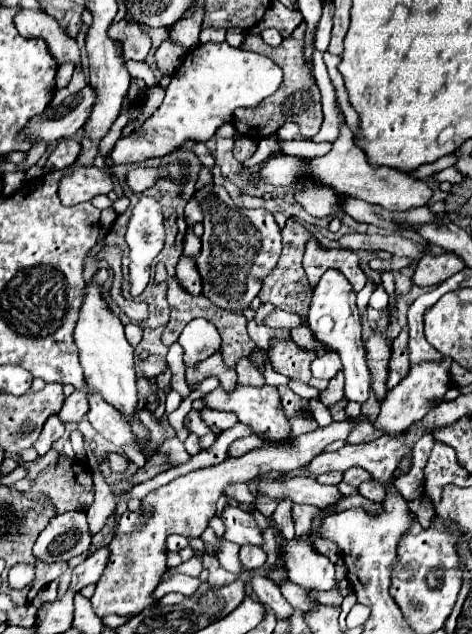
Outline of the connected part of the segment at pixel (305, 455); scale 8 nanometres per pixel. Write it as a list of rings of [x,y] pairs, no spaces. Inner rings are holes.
[[[366,417],[348,419],[342,423],[332,423],[330,427],[318,427],[318,431],[300,435],[294,439],[298,447],[294,451],[278,451],[278,447],[262,447],[258,451],[250,451],[244,457],[230,457],[220,465],[206,467],[192,471],[188,475],[182,475],[168,485],[152,491],[141,501],[140,509],[135,512],[126,511],[114,529],[114,539],[108,545],[110,557],[106,563],[104,573],[100,575],[96,583],[96,593],[90,599],[92,607],[98,617],[102,615],[120,615],[120,617],[132,617],[138,615],[142,609],[152,607],[158,603],[158,599],[152,597],[154,589],[162,581],[162,575],[166,573],[166,537],[168,535],[184,535],[184,537],[200,537],[204,529],[208,527],[210,517],[216,511],[216,501],[222,495],[224,487],[238,481],[250,481],[254,475],[260,475],[262,471],[294,471],[302,465],[308,465],[314,455],[318,455],[328,443],[336,439],[346,439],[350,433],[350,427],[358,421],[366,421]],[[176,511],[176,523],[162,523],[164,519],[174,519]]]

